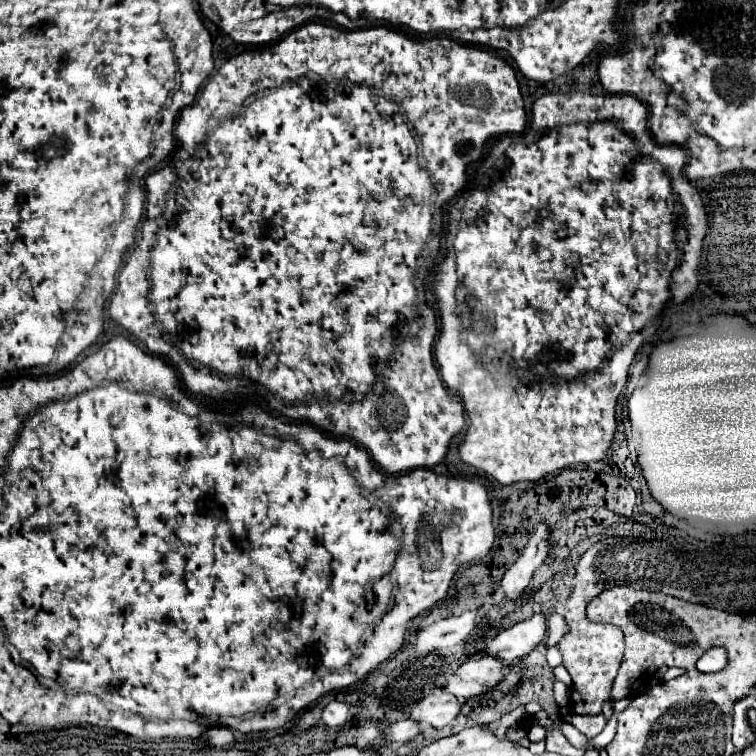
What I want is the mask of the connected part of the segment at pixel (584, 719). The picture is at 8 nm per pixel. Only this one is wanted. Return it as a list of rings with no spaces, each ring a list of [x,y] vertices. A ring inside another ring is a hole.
[[[568,714],[566,720],[570,724],[574,724],[586,738],[594,738],[602,732],[602,728],[606,726],[606,720],[604,715],[580,715],[580,714]]]

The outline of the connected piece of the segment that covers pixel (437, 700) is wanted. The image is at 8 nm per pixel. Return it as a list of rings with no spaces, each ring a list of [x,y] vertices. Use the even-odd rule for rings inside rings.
[[[438,692],[436,696],[422,698],[412,710],[410,720],[418,722],[420,726],[432,726],[432,728],[444,728],[448,726],[456,714],[460,712],[460,700],[452,694]]]

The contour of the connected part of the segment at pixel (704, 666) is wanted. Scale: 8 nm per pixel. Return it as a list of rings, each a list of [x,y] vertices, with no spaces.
[[[714,648],[714,650],[708,650],[696,664],[696,668],[700,672],[718,672],[726,666],[726,652],[720,650],[720,648]]]

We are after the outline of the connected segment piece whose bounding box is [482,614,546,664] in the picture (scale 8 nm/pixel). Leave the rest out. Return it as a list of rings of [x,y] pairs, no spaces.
[[[536,614],[530,620],[518,622],[508,630],[498,632],[484,648],[484,656],[498,658],[502,664],[512,664],[522,660],[528,652],[532,652],[546,634],[546,616]]]

